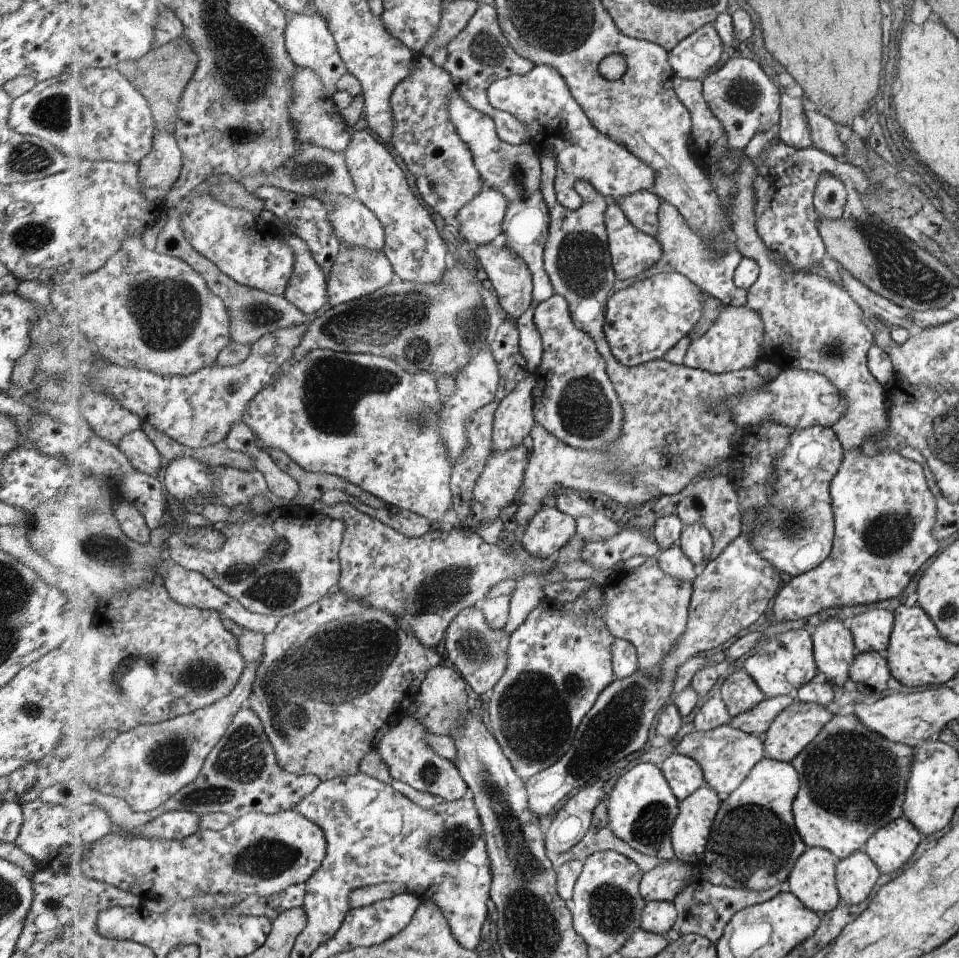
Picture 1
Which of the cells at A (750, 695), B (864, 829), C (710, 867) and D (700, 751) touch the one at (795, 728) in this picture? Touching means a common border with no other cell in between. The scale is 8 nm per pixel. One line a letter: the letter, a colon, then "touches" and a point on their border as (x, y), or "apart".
A: apart
B: touches (813, 739)
C: touches (778, 759)
D: touches (765, 746)

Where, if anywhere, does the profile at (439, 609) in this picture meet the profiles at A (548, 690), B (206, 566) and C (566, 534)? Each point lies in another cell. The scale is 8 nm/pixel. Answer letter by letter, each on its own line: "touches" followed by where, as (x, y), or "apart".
A: apart
B: touches (343, 540)
C: touches (537, 555)

